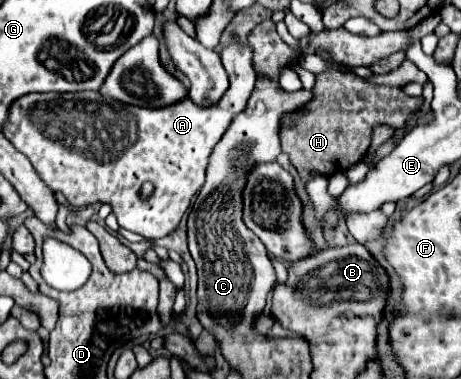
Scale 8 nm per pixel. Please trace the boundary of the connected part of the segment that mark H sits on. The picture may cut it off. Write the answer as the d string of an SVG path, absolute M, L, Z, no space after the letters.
M351 71L319 73L311 91L313 99L303 105L303 113L291 125L279 127L281 151L289 155L303 183L315 175L331 177L363 161L371 145L371 129L375 125L401 129L409 113L423 105L423 97L409 97L399 87L377 85Z

